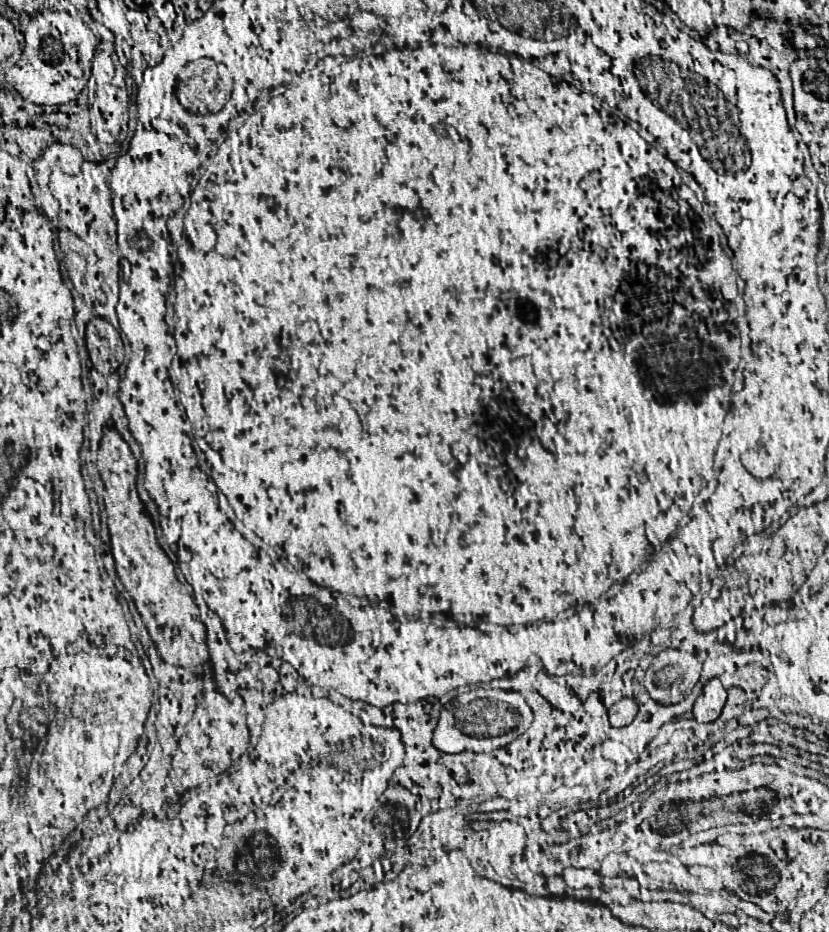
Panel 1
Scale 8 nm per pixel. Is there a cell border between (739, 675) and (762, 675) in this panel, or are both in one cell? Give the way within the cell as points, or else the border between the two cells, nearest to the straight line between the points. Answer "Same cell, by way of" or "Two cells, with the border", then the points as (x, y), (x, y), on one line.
Same cell, by way of (751, 669)

